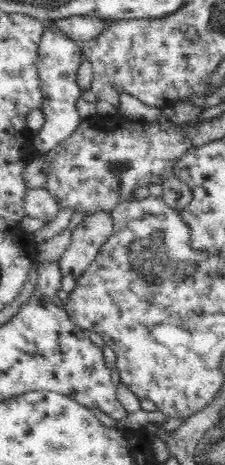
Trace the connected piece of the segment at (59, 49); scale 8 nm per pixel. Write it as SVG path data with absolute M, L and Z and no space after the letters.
M47 30L42 34L38 44L36 67L43 93L40 109L43 110L45 122L40 130L32 134L32 147L40 154L55 149L57 144L67 140L82 121L77 110L77 100L81 96L81 89L76 81L81 60L82 54L78 43L63 36L58 30Z

